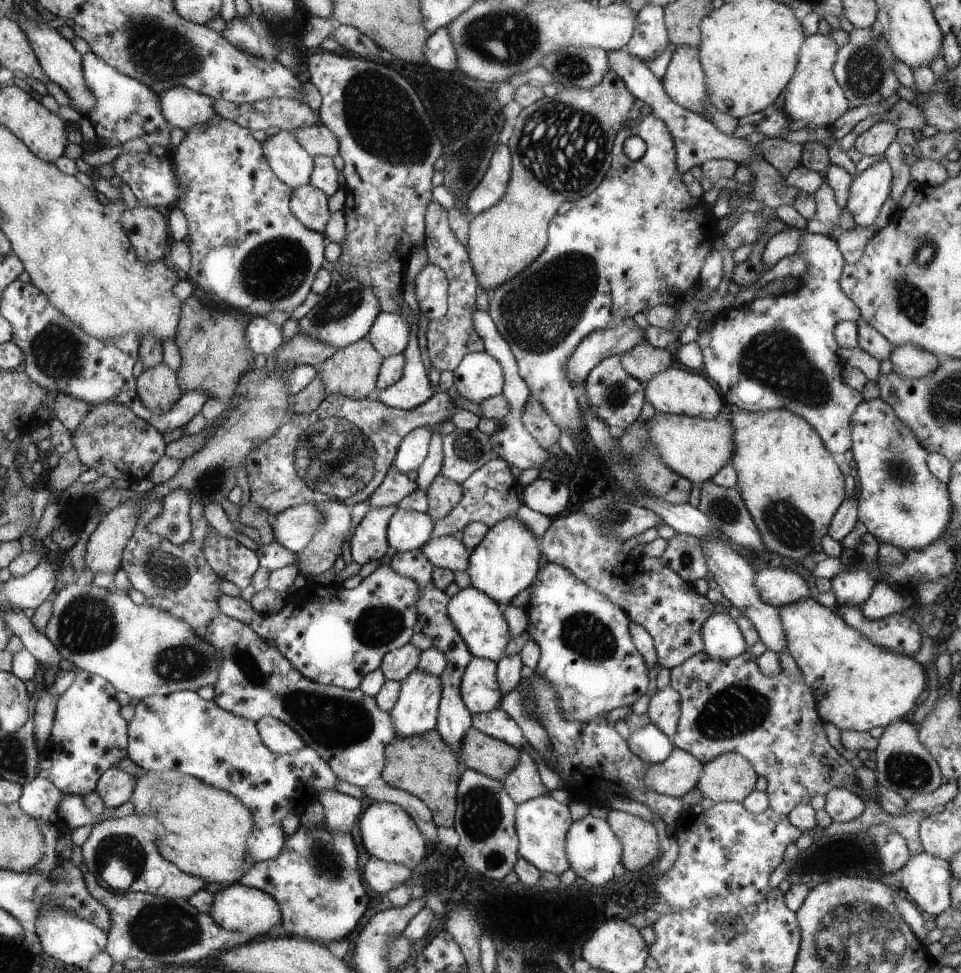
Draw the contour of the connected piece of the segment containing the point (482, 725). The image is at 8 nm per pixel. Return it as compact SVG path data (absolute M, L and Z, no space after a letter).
M502 707L482 714L472 714L472 726L492 738L509 743L510 746L526 748L530 743L522 734L522 729Z

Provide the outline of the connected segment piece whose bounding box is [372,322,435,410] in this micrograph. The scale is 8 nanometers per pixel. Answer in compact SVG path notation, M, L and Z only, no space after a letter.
M407 322L407 324L410 338L408 346L402 353L402 356L406 357L402 378L386 390L375 391L372 396L376 400L382 400L388 406L404 410L420 406L431 396L434 396L435 393L420 357L417 337L418 328L417 326L412 326L410 322Z

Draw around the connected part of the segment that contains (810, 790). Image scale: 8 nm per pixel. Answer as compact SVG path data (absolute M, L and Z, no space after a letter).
M748 651L742 652L738 656L728 659L728 660L716 660L710 658L708 654L702 652L695 654L692 658L688 658L686 662L682 662L680 666L672 668L671 672L671 687L680 694L681 697L681 713L678 719L678 732L674 736L675 748L682 748L686 752L690 752L692 755L696 756L698 760L702 763L707 763L709 760L713 761L714 758L720 756L721 753L726 752L738 752L742 756L748 758L750 762L754 764L754 770L758 772L758 776L764 776L768 781L768 788L765 793L769 798L769 807L772 810L778 811L778 814L789 814L791 810L794 810L798 804L809 804L810 800L818 794L822 794L823 797L826 796L832 790L832 788L854 788L854 794L863 797L866 794L866 790L862 788L858 776L856 776L856 763L847 761L844 757L840 756L840 751L836 749L826 737L824 732L824 726L820 724L818 720L818 712L816 712L817 697L809 684L804 682L804 678L790 678L788 674L782 672L778 676L764 676L758 666L756 666L756 658L754 655Z

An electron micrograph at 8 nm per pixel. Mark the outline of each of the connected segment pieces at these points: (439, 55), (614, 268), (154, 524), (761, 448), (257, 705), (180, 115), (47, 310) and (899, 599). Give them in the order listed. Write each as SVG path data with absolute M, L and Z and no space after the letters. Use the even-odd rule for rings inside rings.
M448 25L432 33L426 41L426 65L434 70L458 71L458 50L450 38Z
M637 112L633 121L633 128L626 126L626 129L622 129L616 136L612 150L613 162L605 180L598 185L598 188L594 190L594 192L590 192L588 196L574 201L574 206L570 210L565 214L554 216L553 220L549 223L549 244L546 246L544 252L540 254L540 257L536 258L536 261L532 262L529 266L526 266L523 273L516 274L516 276L510 278L508 282L498 284L496 290L488 290L487 292L489 315L492 317L502 338L504 338L508 346L510 346L514 360L516 360L516 364L518 364L520 376L528 385L534 400L539 401L545 406L546 410L550 412L550 416L553 418L556 426L558 426L562 432L569 434L572 438L582 438L582 434L584 434L584 430L587 428L587 426L582 423L582 418L580 418L583 412L580 400L577 398L576 389L570 384L570 380L568 380L568 376L566 376L566 364L568 364L568 360L574 353L574 350L577 350L577 346L580 345L590 333L594 333L597 330L616 328L622 325L625 319L633 318L640 312L648 312L648 310L654 308L654 306L677 306L686 302L687 291L699 284L701 270L705 266L704 258L709 256L712 238L716 238L716 234L718 234L716 222L719 222L719 220L716 220L716 217L714 217L712 218L712 222L710 222L712 207L704 201L703 196L690 196L690 192L686 190L686 186L684 186L684 182L682 182L682 172L678 170L677 152L674 152L674 142L676 140L674 139L673 132L666 126L666 122L656 116L656 114L652 114L652 112L648 115ZM633 135L640 136L647 146L644 155L637 160L630 160L622 151L624 142Z
M182 488L170 492L162 500L162 512L146 526L146 530L172 542L184 544L191 534L190 494Z
M740 409L732 414L729 422L734 426L734 446L737 447L730 460L738 476L736 487L754 519L766 550L790 560L808 561L812 553L819 549L832 517L844 500L844 476L825 446L825 441L805 418L786 409L758 412Z
M221 612L209 622L204 632L204 640L220 654L220 674L218 682L213 686L215 693L213 701L222 707L222 710L250 718L254 722L268 715L285 722L301 735L308 747L321 754L334 774L348 784L360 786L362 789L381 776L386 764L386 748L397 737L397 731L394 730L390 712L382 710L374 696L364 694L360 688L345 690L342 687L322 685L306 678L277 647L266 642L253 627L246 626L244 622L238 622Z
M182 86L164 90L159 98L165 117L172 122L172 126L177 126L184 131L198 124L206 124L208 118L212 118L217 113L213 98L192 92Z
M20 279L14 282L4 295L1 315L13 322L14 341L25 353L22 370L46 392L72 396L86 402L89 407L104 402L124 404L162 434L174 428L183 428L210 400L206 392L192 390L181 394L180 400L166 414L150 412L138 398L137 379L132 372L140 357L141 336L132 330L108 342L92 338L72 324L72 320L66 318L34 283L24 283Z
M880 583L874 586L874 590L870 592L870 598L862 604L861 611L866 618L880 620L892 613L901 613L914 604L911 598L896 594L889 584Z

